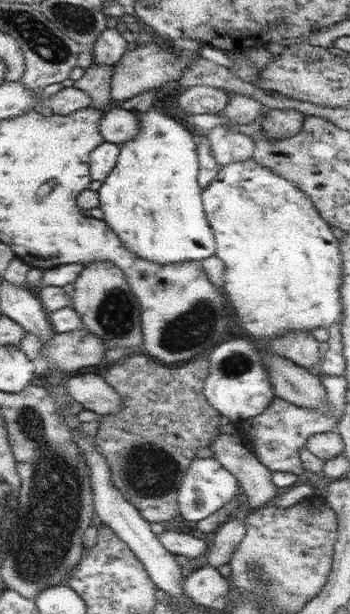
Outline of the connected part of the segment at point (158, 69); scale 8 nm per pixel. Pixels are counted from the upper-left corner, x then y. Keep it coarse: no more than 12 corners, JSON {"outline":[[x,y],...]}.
{"outline":[[153,41],[113,65],[109,97],[123,102],[179,80],[199,51]]}

